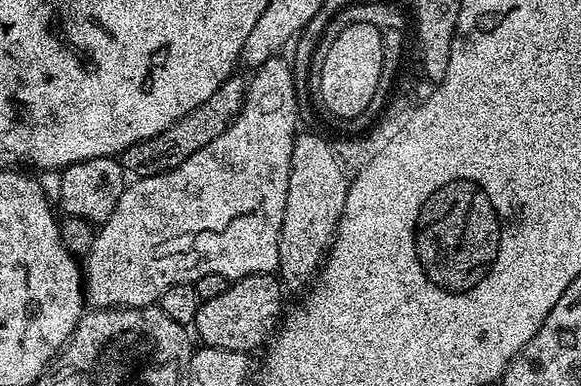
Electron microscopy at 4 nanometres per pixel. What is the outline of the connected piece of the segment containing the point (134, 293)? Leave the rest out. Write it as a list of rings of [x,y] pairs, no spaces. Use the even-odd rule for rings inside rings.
[[[280,55],[269,59],[260,69],[254,70],[247,81],[247,97],[243,100],[241,111],[233,119],[233,123],[209,147],[201,147],[197,155],[189,155],[185,163],[173,167],[173,171],[158,173],[152,177],[141,177],[124,188],[121,199],[117,199],[117,207],[113,207],[113,215],[98,226],[93,243],[93,251],[85,258],[85,301],[96,309],[136,309],[158,302],[162,293],[173,283],[194,283],[201,275],[225,275],[228,279],[238,279],[257,275],[258,273],[275,273],[279,268],[279,240],[281,239],[281,223],[285,219],[285,195],[289,191],[289,171],[293,159],[293,147],[297,136],[295,124],[299,121],[301,103],[295,94],[295,71],[290,60]]]

